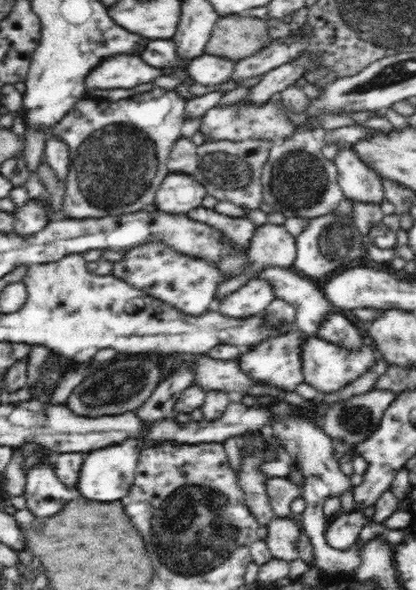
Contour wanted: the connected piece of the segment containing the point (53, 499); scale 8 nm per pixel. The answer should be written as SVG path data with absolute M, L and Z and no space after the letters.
M40 462L36 467L27 471L25 485L25 499L27 507L35 517L50 517L62 511L64 503L78 497L78 491L72 493L66 489L56 476L55 469L48 462Z

